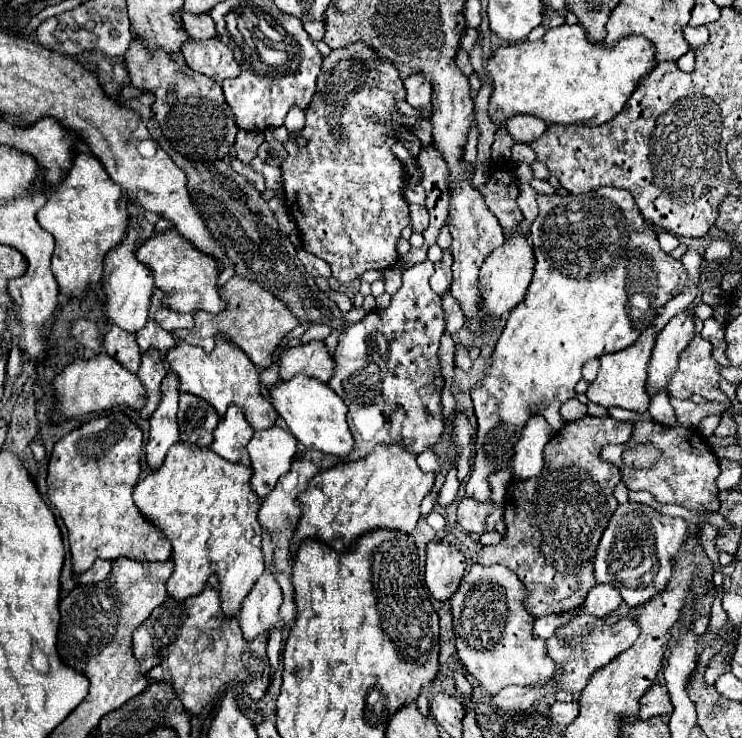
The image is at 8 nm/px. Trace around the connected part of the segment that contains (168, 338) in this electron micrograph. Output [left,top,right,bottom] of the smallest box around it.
[136,323,176,361]

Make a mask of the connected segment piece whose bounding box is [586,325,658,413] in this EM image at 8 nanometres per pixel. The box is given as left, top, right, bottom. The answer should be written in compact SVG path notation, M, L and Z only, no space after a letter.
M650 325L646 331L642 331L642 335L638 337L638 343L616 351L612 355L602 355L600 357L600 371L598 377L594 379L594 383L590 383L586 395L590 401L602 405L602 407L622 407L622 409L630 409L636 413L644 413L650 405L650 397L646 393L646 367L656 343L656 327Z

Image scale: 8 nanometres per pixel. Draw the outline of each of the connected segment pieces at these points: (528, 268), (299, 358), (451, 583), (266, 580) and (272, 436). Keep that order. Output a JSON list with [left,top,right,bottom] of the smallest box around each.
[[480,233,534,317],[280,341,334,383],[426,541,464,601],[238,571,282,641],[246,423,296,499]]

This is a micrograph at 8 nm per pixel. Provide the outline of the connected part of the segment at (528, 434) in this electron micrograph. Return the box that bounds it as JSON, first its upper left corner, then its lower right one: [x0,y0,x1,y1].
[512,413,554,479]

